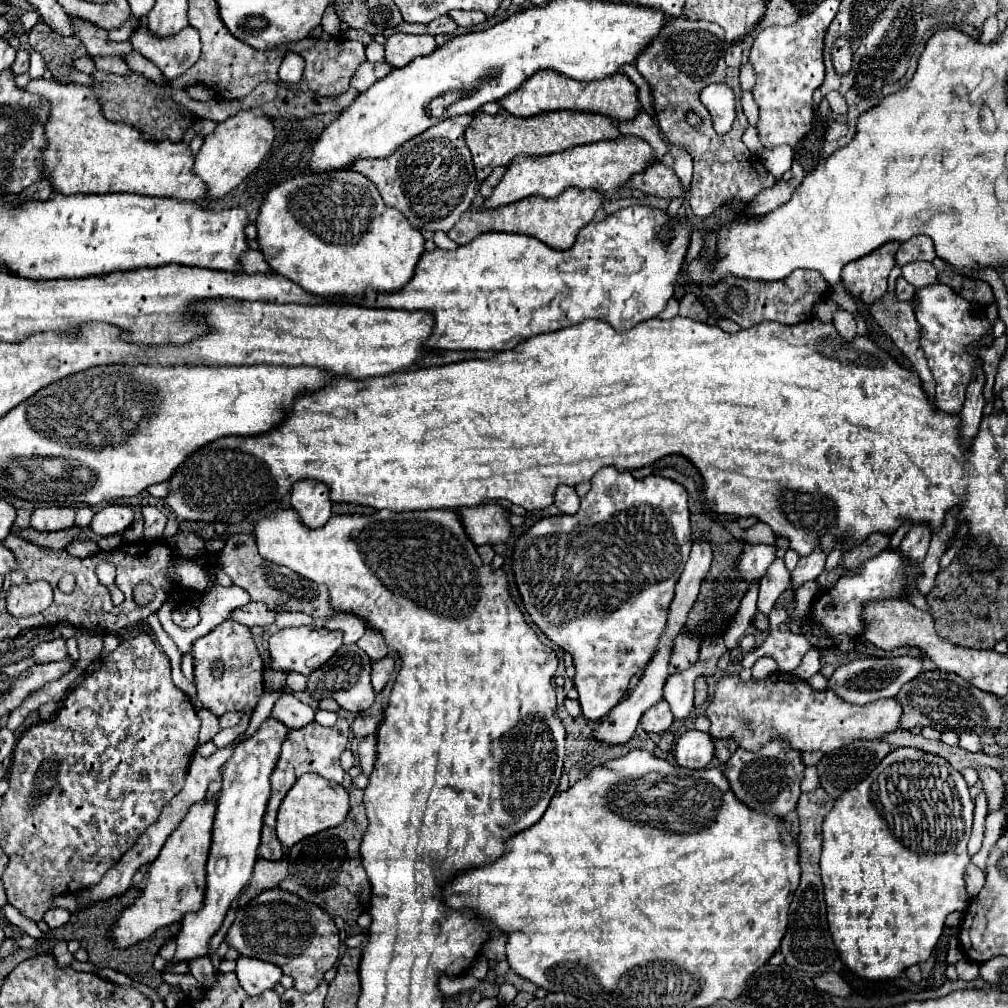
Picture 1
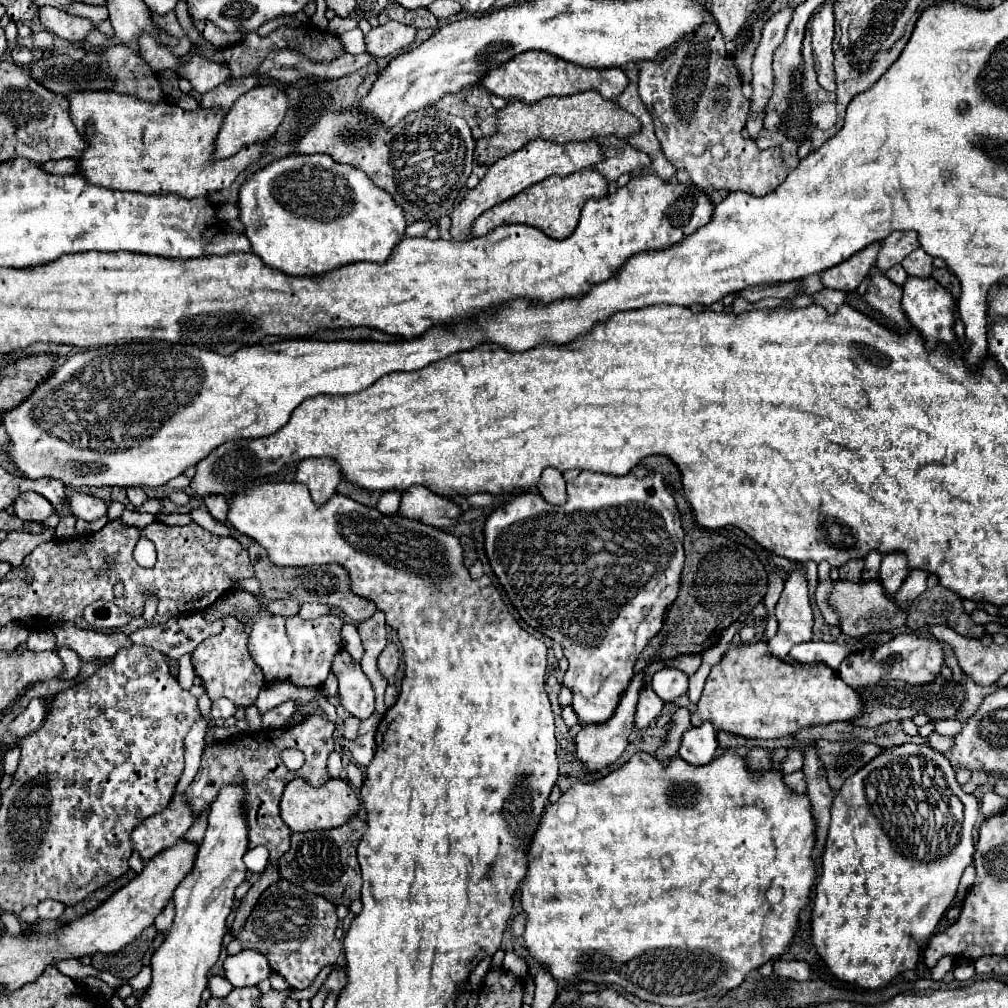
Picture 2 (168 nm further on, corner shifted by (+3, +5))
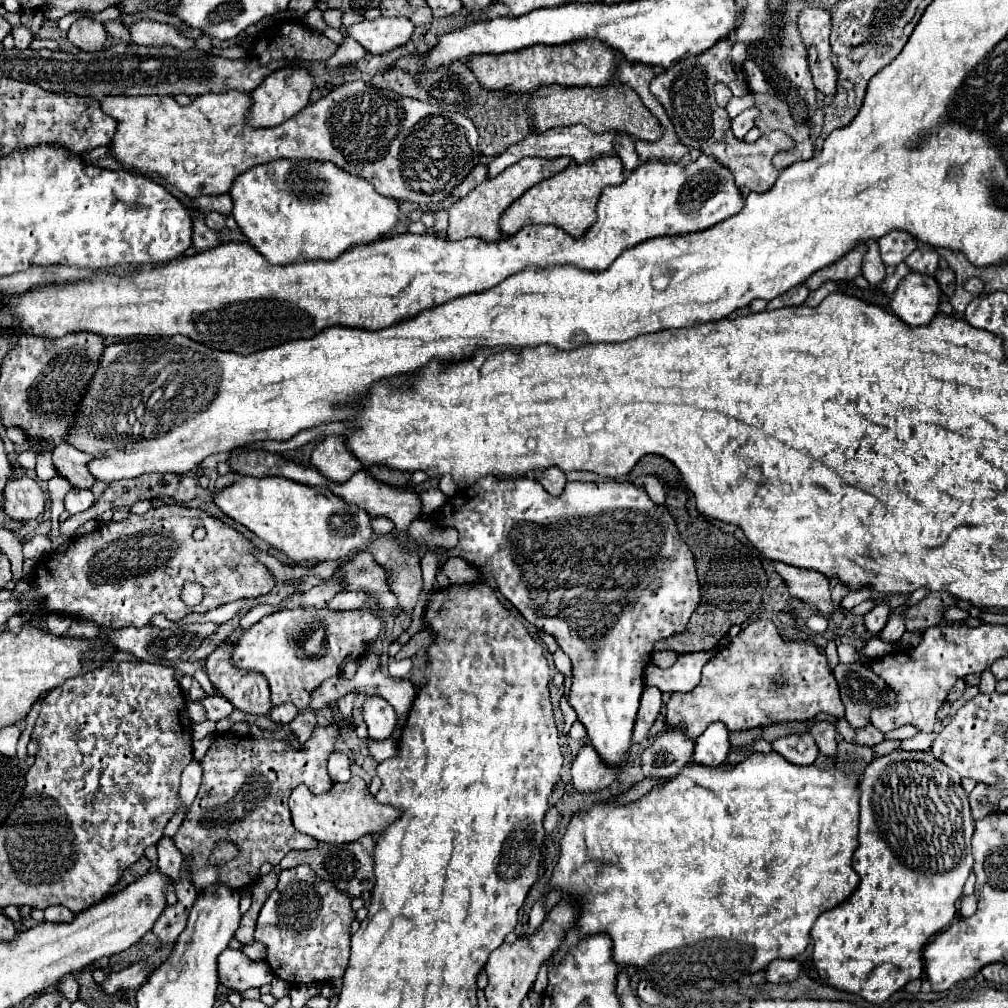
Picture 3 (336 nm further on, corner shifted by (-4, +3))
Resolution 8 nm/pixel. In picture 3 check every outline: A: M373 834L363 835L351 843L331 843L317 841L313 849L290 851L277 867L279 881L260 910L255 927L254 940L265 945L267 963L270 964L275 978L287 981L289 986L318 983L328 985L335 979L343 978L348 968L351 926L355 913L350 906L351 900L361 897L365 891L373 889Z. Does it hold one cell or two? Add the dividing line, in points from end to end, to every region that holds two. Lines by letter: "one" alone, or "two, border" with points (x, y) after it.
A: two, border (279, 871), (298, 864), (306, 864), (318, 877), (331, 882), (351, 899)

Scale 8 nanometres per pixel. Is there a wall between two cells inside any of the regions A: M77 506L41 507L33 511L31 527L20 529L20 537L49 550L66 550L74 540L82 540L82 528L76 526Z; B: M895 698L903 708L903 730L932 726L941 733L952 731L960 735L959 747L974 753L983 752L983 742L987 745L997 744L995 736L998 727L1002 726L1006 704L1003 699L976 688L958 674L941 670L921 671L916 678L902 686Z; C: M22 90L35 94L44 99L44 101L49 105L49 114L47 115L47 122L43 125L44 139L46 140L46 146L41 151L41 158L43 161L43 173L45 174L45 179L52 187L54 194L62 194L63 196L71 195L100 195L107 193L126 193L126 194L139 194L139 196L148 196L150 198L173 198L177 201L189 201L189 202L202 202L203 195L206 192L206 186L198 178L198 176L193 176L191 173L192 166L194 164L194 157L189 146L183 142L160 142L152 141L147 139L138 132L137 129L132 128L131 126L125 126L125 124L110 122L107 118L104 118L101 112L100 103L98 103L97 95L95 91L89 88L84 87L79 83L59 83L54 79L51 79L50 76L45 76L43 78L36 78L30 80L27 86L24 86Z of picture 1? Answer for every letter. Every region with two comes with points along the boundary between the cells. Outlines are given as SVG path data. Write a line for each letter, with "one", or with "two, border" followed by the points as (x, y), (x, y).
A: two, border (75, 525), (55, 531), (42, 531), (30, 527)
B: two, border (960, 735), (966, 732), (973, 732), (982, 742)
C: one

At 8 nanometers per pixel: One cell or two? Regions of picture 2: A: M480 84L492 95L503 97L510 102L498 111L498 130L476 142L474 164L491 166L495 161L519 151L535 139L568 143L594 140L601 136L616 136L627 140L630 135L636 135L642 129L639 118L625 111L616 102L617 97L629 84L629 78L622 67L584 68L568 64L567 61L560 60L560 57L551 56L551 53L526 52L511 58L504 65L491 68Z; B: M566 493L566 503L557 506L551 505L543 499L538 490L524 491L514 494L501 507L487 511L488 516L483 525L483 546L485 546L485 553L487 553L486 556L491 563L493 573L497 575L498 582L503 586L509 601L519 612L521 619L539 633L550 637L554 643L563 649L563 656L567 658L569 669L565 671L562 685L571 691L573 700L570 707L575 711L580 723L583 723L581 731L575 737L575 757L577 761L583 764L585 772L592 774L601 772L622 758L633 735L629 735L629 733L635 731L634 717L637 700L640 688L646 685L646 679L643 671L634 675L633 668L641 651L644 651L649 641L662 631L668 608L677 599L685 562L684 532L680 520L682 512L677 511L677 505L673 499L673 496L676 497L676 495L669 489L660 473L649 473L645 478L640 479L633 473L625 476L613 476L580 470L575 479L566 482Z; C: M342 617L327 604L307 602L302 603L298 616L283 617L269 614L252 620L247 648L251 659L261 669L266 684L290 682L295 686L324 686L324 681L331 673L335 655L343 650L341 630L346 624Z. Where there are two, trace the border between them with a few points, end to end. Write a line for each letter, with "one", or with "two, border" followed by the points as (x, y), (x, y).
A: two, border (509, 100), (527, 103), (544, 96), (563, 96), (590, 88), (604, 98), (615, 100)
B: two, border (634, 675), (620, 696), (614, 712), (607, 720), (600, 724), (583, 724)
C: two, border (333, 611), (313, 618), (298, 616)

